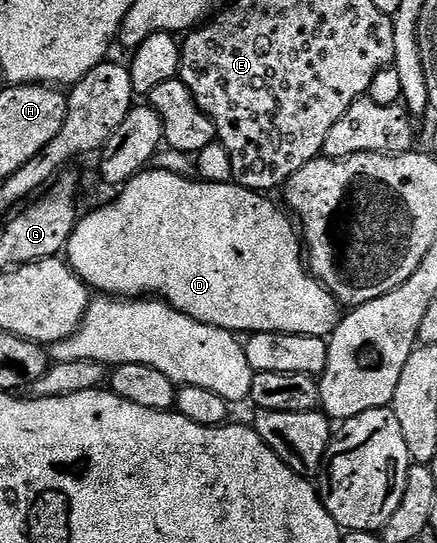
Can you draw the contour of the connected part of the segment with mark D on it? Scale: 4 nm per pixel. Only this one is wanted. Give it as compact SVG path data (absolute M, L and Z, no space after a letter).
M152 166L139 172L133 180L128 181L119 189L116 200L96 208L79 217L76 229L70 234L66 249L66 260L73 272L88 285L89 289L100 294L118 296L121 298L156 297L167 302L182 314L194 318L203 324L218 326L227 332L251 334L254 332L285 332L286 334L302 334L303 336L331 337L337 324L340 323L342 305L323 284L316 281L315 276L308 271L305 257L302 255L302 236L294 223L293 217L283 207L272 201L265 193L243 188L241 184L229 182L212 184L199 178L179 176L165 169Z

